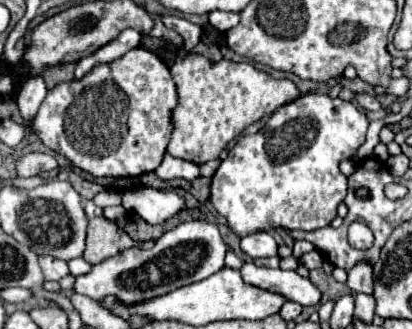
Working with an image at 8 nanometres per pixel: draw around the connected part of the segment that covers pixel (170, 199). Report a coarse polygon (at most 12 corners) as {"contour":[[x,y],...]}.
{"contour":[[134,186],[122,206],[150,224],[184,208],[176,190]]}

